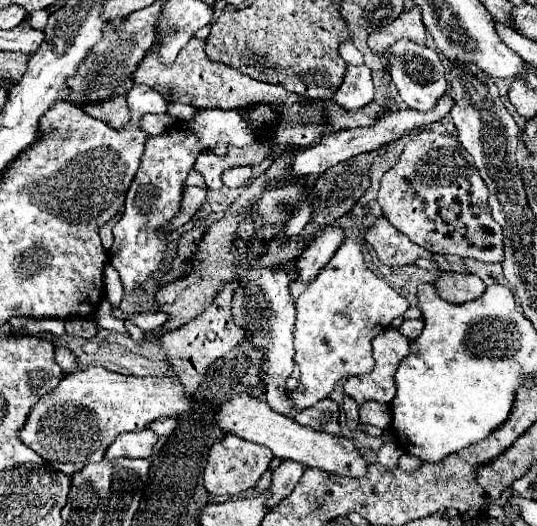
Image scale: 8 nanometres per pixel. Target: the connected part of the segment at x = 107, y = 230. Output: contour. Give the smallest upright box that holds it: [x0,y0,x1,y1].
[99,211,121,251]

